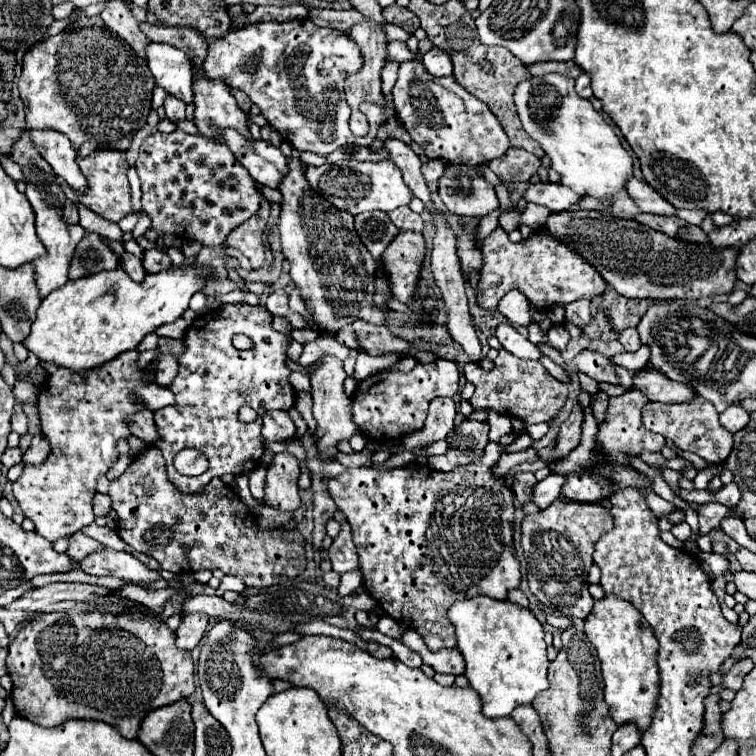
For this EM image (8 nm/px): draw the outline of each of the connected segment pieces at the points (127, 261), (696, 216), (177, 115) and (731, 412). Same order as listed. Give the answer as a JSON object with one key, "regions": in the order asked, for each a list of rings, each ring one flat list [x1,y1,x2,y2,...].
{"regions":[[[125,253,123,261,121,261,121,267,129,273,129,277,131,277,133,281,143,281,143,279,147,277,147,273,145,273,145,269,143,269,143,263,141,263,141,259,139,259,139,257,135,257,135,255]],[[679,209,679,211,677,211,677,217,683,219,683,221,687,221,687,223,691,223,691,225,701,225,707,215,709,215,709,213,705,213,705,209,693,209,693,211,689,211,689,209]],[[169,95,165,99,165,113,167,113,167,119,171,119,177,125,177,121,185,119,185,103,177,101,177,97]],[[729,405,729,409,725,409,721,415,721,425,731,431,731,433,737,433,739,429,743,429,747,423,749,423,749,413,741,407,741,405]]]}

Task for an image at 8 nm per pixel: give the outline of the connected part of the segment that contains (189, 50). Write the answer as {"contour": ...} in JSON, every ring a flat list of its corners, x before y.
{"contour":[[141,23,141,31,151,41,161,41,161,43,165,41,165,43,185,51,187,55,193,57,193,65,197,65,201,69,209,43,205,39,201,39,201,35,197,35,193,29,185,29,185,27,159,27,159,25]]}

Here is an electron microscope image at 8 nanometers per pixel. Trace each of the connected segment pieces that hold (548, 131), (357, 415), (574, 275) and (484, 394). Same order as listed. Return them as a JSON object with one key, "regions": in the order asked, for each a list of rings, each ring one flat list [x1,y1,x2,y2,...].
{"regions":[[[565,75,531,77,515,89,515,105,525,131,541,145,551,159,551,169,561,175,561,185,579,195,609,201,607,211,613,217,635,219,641,211,631,201,625,185,633,177,633,159,621,145,611,125,593,109,587,99,575,93,575,81]],[[439,359,433,365,417,365,409,373,389,369,385,373,373,375,359,391,353,395,351,415,359,431,377,445,401,443,405,435,423,427,427,417,427,407,435,397,453,397,459,389,459,371,453,361]],[[497,227,483,243,483,269,481,279,477,283,477,303,481,307,493,309,501,301,501,297,511,291,519,289,531,305,549,309,551,305,567,305,577,299,591,299,605,291,607,283,599,273,577,253,573,253,567,245,555,241,549,237,549,241,543,235,533,235,527,241,511,243,507,233]],[[507,349,499,351,493,371,483,371,473,363,467,363,463,371,467,381,475,385,475,393,471,397,471,405,475,409,495,409,503,415,519,417,525,423,549,423,563,407,569,393,567,385,557,381,541,363,513,357,513,353,509,353]]]}

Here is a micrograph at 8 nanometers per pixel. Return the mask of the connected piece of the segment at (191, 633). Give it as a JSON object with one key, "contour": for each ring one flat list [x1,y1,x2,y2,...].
{"contour":[[203,613,183,615,181,625,175,631,177,633,177,647,185,649,185,651,193,651,199,645,199,641,203,639,203,635,205,635,207,621,209,621,209,617,203,615]]}

